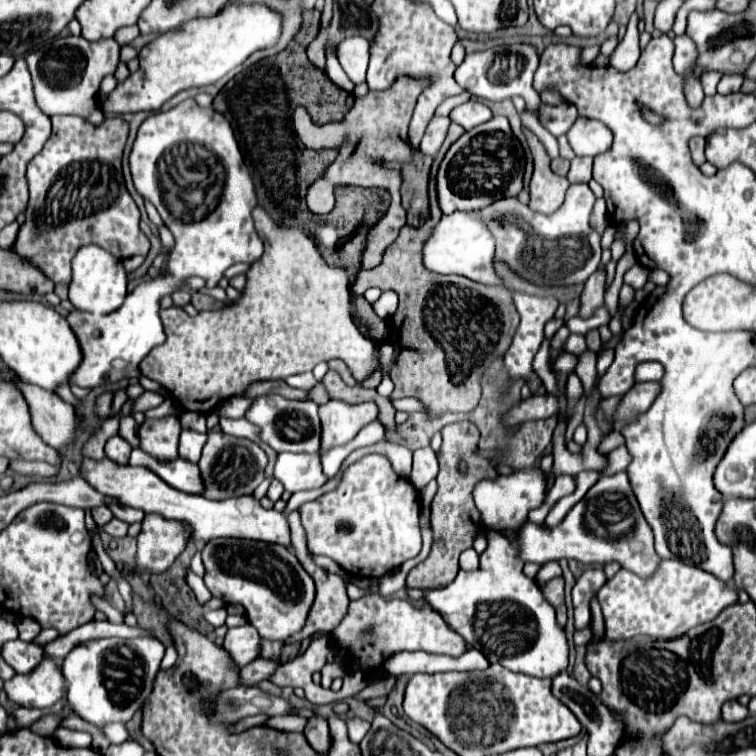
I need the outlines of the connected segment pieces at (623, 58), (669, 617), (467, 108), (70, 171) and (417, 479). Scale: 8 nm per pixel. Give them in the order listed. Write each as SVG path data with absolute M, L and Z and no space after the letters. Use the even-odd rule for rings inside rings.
M633 13L628 23L628 31L622 39L622 43L616 47L616 51L612 53L612 67L620 69L620 71L628 71L636 65L638 57L640 57L640 47L638 47L638 25L639 17Z
M662 561L652 579L640 579L630 571L620 569L598 591L598 603L606 621L606 639L630 639L650 635L656 639L674 639L684 631L712 621L722 609L738 601L738 591L700 567L682 561Z
M468 101L464 105L458 105L450 111L450 119L458 125L462 125L466 131L476 127L476 125L482 125L486 121L492 119L492 111L480 103L480 101Z
M74 115L52 117L52 135L44 149L28 163L30 201L26 223L20 227L14 249L36 263L54 283L72 281L70 261L84 245L100 245L116 259L148 255L150 241L140 231L140 211L126 191L120 159L128 137L128 123L120 117L94 127ZM66 209L94 209L82 217L68 217Z
M426 447L426 455L414 455L414 465L412 465L412 475L410 481L418 487L424 489L432 479L438 475L438 459L432 447Z

